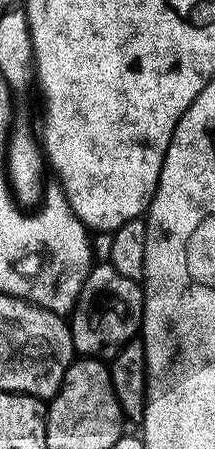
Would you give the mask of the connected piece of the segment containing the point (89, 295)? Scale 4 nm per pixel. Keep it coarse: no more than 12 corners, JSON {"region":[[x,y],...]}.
{"region":[[108,262],[85,276],[73,350],[112,357],[140,332],[145,293]]}

